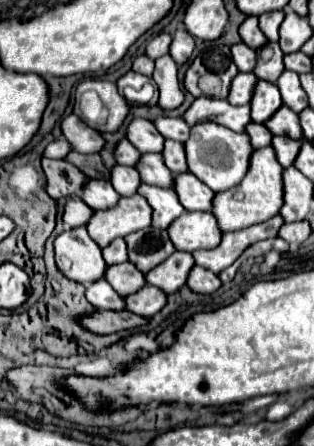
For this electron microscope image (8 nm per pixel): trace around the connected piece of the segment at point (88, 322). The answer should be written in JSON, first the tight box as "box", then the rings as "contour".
{"box":[78,311,148,335],"contour":[[[94,311],[80,315],[78,323],[82,329],[96,333],[96,335],[108,335],[124,329],[134,329],[146,325],[148,319],[130,315],[130,311]]]}

